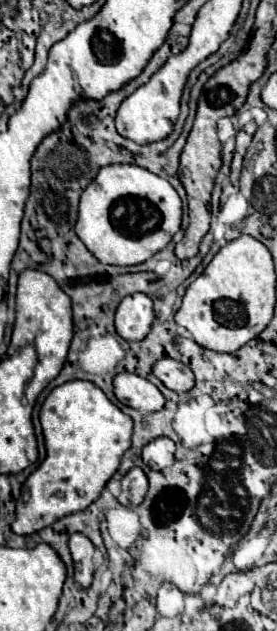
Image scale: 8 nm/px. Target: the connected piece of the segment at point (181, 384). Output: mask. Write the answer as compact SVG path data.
M160 359L154 365L154 375L172 391L182 393L182 391L190 391L194 387L194 373L190 367L186 367L184 363L176 361L176 359Z

